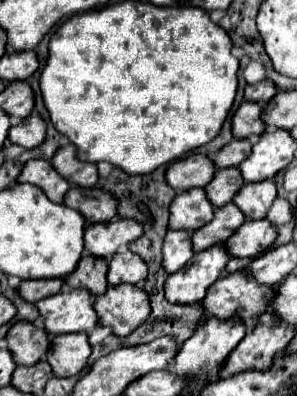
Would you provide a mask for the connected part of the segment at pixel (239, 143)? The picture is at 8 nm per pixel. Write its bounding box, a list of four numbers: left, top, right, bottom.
[213,138,251,168]

